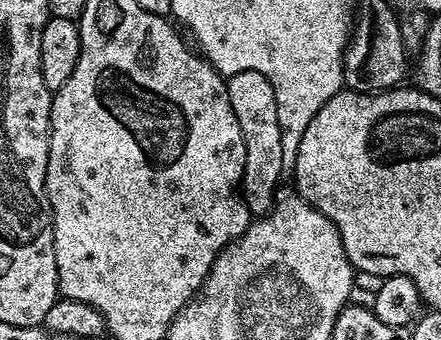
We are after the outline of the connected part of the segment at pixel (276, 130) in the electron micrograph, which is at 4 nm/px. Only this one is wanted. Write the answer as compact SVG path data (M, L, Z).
M241 71L226 78L226 82L229 105L245 142L245 167L240 181L243 201L254 218L266 217L277 204L276 189L286 168L276 96L269 79L259 71Z

